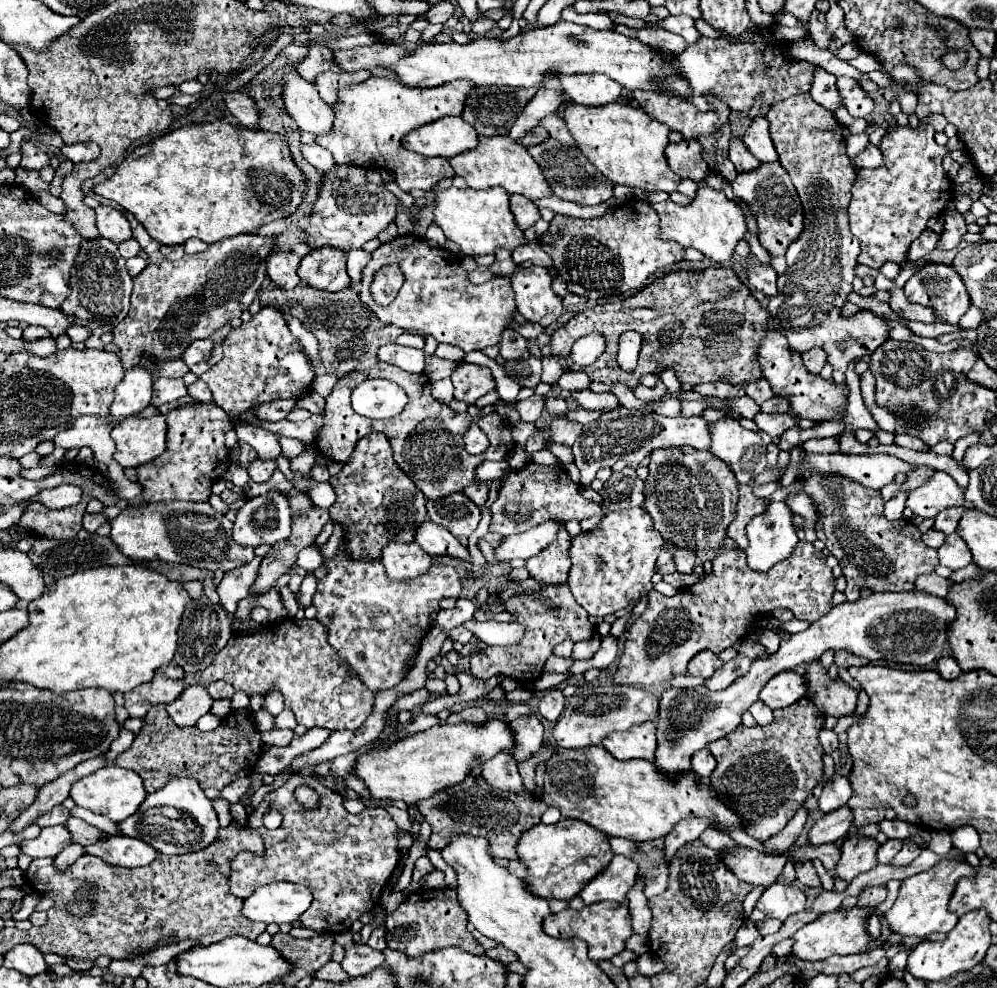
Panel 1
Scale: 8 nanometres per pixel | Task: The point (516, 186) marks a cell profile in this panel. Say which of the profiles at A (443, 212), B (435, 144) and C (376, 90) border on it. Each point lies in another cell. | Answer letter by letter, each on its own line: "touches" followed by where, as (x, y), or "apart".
A: touches (490, 187)
B: touches (467, 149)
C: touches (451, 166)

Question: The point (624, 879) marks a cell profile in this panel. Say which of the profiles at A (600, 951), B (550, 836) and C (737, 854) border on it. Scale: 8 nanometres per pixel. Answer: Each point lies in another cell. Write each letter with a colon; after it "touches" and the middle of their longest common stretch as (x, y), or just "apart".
A: touches (605, 900)
B: touches (596, 874)
C: apart

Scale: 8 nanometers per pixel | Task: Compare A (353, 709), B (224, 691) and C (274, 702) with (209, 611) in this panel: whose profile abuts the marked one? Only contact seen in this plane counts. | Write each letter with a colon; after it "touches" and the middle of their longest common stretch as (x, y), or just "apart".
A: touches (215, 657)
B: apart
C: apart

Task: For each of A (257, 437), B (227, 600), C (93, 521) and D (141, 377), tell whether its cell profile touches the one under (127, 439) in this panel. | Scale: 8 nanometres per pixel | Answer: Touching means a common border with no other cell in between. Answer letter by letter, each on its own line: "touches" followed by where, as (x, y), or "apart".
A: apart
B: apart
C: apart
D: touches (126, 418)

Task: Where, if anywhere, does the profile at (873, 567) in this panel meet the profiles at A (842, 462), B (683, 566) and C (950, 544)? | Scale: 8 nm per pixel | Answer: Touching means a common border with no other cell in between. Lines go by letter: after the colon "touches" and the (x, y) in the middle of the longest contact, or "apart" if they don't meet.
A: touches (840, 475)
B: apart
C: touches (937, 557)

